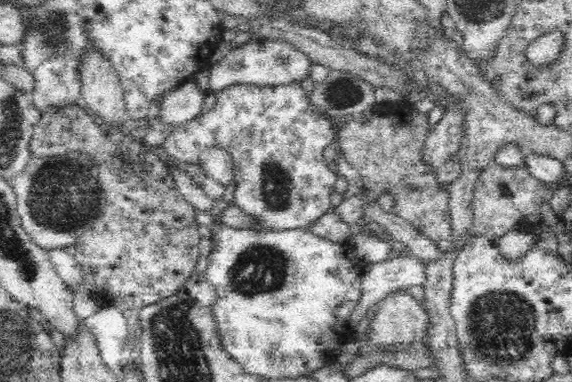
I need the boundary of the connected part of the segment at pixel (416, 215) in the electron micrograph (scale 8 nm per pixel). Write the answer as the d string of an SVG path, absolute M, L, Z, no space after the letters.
M411 108L407 118L402 119L394 113L378 113L384 109L376 109L376 115L372 119L363 119L360 115L346 117L346 122L336 127L337 152L343 156L362 177L364 189L377 193L379 197L384 192L392 193L394 198L393 214L400 215L419 231L422 231L432 240L452 241L453 225L451 225L451 214L449 205L449 191L444 190L437 183L436 173L429 173L422 163L422 148L431 126L428 122L428 114L418 114Z

